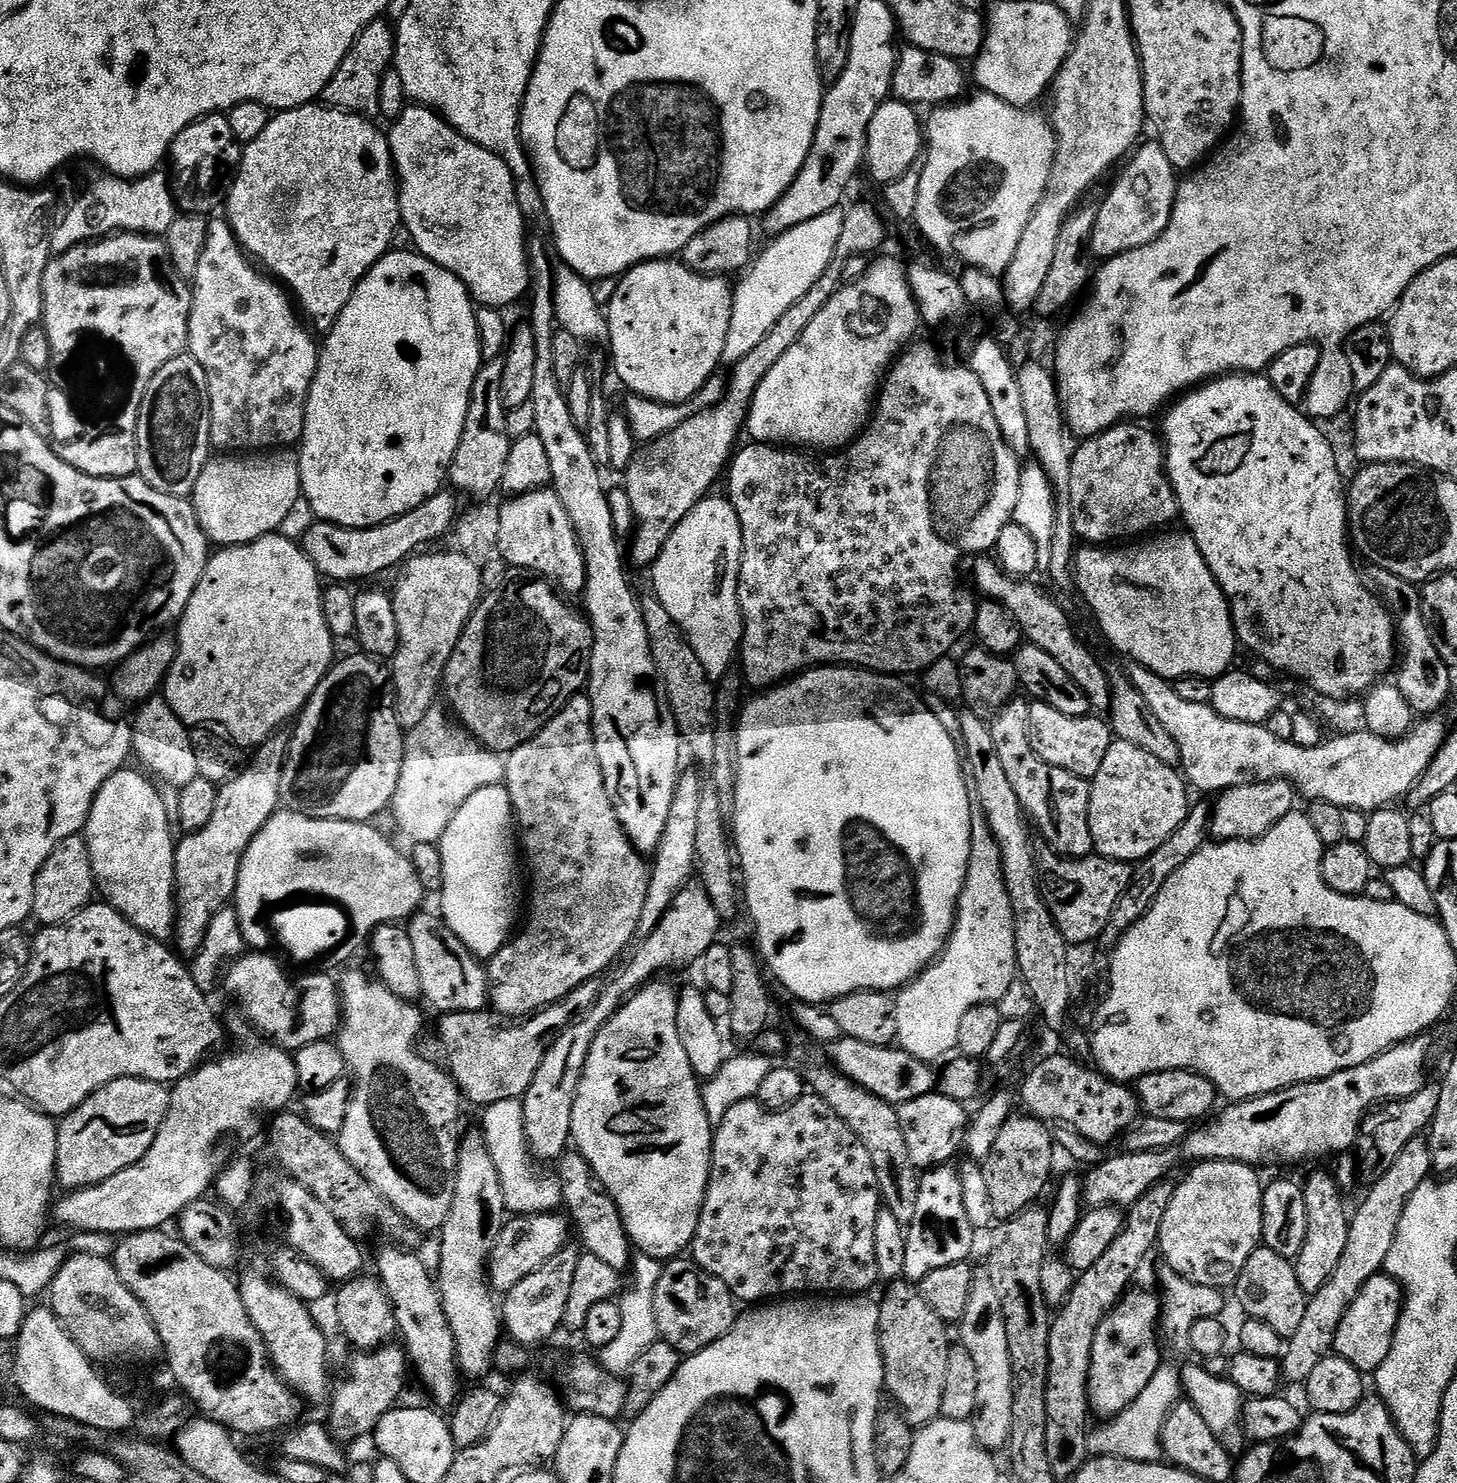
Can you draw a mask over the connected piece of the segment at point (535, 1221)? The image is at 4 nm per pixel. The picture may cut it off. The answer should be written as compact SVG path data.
M539 1212L529 1216L513 1215L498 1234L488 1256L486 1265L486 1279L496 1294L507 1294L522 1282L522 1278L534 1274L542 1262L550 1262L558 1250L562 1250L569 1243L570 1224L563 1215L556 1212Z

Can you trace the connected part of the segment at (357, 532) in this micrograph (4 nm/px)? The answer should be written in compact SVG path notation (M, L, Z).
M441 490L426 498L422 506L414 506L397 520L387 524L375 524L369 528L343 528L337 524L317 522L306 530L302 541L304 553L316 567L321 577L332 582L352 582L348 580L368 580L371 576L380 576L383 572L399 569L405 560L412 559L421 550L427 549L435 540L446 537L455 529L461 515L457 493Z

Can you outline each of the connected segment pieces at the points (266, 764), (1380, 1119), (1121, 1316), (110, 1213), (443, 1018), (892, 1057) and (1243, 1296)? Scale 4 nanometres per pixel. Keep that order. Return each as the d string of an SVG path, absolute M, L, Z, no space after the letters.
M277 731L255 749L256 757L219 785L214 815L202 830L189 832L176 845L175 947L192 958L203 946L211 919L235 897L238 870L250 842L281 807L282 770L288 757L289 733Z
M1436 1082L1425 1083L1418 1094L1410 1094L1410 1098L1390 1100L1381 1103L1375 1110L1369 1111L1360 1123L1360 1136L1356 1139L1355 1155L1360 1155L1358 1160L1358 1176L1365 1180L1365 1185L1371 1186L1394 1166L1394 1158L1406 1150L1409 1142L1415 1136L1421 1135L1431 1125L1434 1118L1434 1110L1438 1110L1438 1098L1440 1097L1440 1085Z
M1136 1291L1124 1293L1120 1303L1098 1326L1098 1334L1094 1338L1088 1375L1088 1402L1091 1411L1095 1415L1097 1412L1100 1418L1111 1418L1126 1410L1126 1406L1130 1406L1130 1402L1134 1402L1134 1398L1138 1398L1138 1394L1157 1379L1161 1344L1158 1339L1160 1301L1153 1293L1151 1296L1148 1292Z
M255 1038L249 1044L240 1044L233 1052L228 1052L220 1061L215 1058L209 1059L207 1062L195 1068L189 1076L184 1076L181 1080L177 1080L171 1085L170 1095L168 1097L168 1109L166 1110L166 1118L162 1118L162 1126L158 1130L158 1134L154 1138L154 1142L150 1146L150 1150L146 1150L146 1154L142 1154L142 1158L138 1162L134 1162L134 1166L126 1166L126 1170L118 1170L118 1174L114 1174L114 1178L106 1178L106 1182L98 1182L92 1188L77 1188L64 1194L64 1197L57 1199L54 1204L54 1220L66 1227L72 1228L68 1230L79 1230L81 1232L102 1232L113 1238L119 1237L121 1234L130 1232L155 1232L168 1226L168 1223L175 1221L181 1212L186 1210L186 1206L190 1206L196 1200L205 1199L209 1195L210 1189L215 1185L216 1177L220 1175L222 1165L225 1163L226 1156L220 1153L220 1148L216 1143L223 1136L240 1136L243 1132L256 1132L260 1128L260 1116L269 1114L277 1114L285 1111L289 1107L288 1104L295 1096L298 1096L300 1083L298 1082L298 1072L296 1070L296 1061L289 1053L278 1045L265 1042L263 1039Z
M599 979L588 980L548 1008L515 1022L500 1022L504 1024L496 1024L497 1017L488 1010L443 1013L439 1017L440 1025L436 1032L440 1035L440 1044L448 1059L446 1071L459 1088L461 1097L467 1103L469 1100L479 1106L523 1098L530 1082L534 1082L534 1074L538 1074L538 1066L542 1066L542 1058L546 1058L552 1043L594 1006L600 997L601 987Z
M841 1036L827 1045L826 1052L827 1063L837 1072L890 1105L899 1106L937 1091L938 1076L933 1065L929 1061L914 1058L899 1046L870 1046L870 1042L858 1042L858 1038Z
M1263 1246L1256 1248L1254 1254L1246 1258L1246 1266L1242 1266L1242 1274L1234 1285L1235 1292L1245 1317L1266 1322L1266 1326L1270 1326L1285 1338L1292 1336L1294 1330L1298 1330L1306 1314L1308 1297L1304 1295L1302 1286L1298 1286L1295 1263Z

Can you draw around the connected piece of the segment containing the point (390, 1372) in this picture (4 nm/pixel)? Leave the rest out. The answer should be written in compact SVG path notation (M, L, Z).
M383 1346L371 1350L361 1351L348 1364L348 1377L340 1385L333 1387L330 1392L332 1400L332 1422L330 1421L330 1431L340 1442L346 1440L356 1440L359 1436L371 1437L378 1426L379 1420L392 1408L397 1407L400 1395L404 1392L404 1375L410 1372L410 1361L403 1347Z

